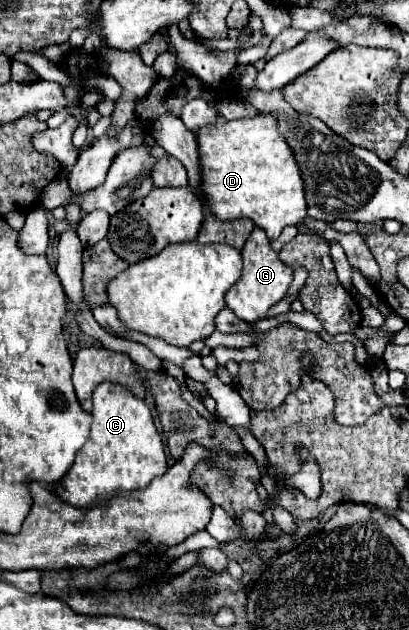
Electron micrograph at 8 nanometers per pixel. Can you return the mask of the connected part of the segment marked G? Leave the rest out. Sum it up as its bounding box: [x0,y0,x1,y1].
[225,227,293,323]

